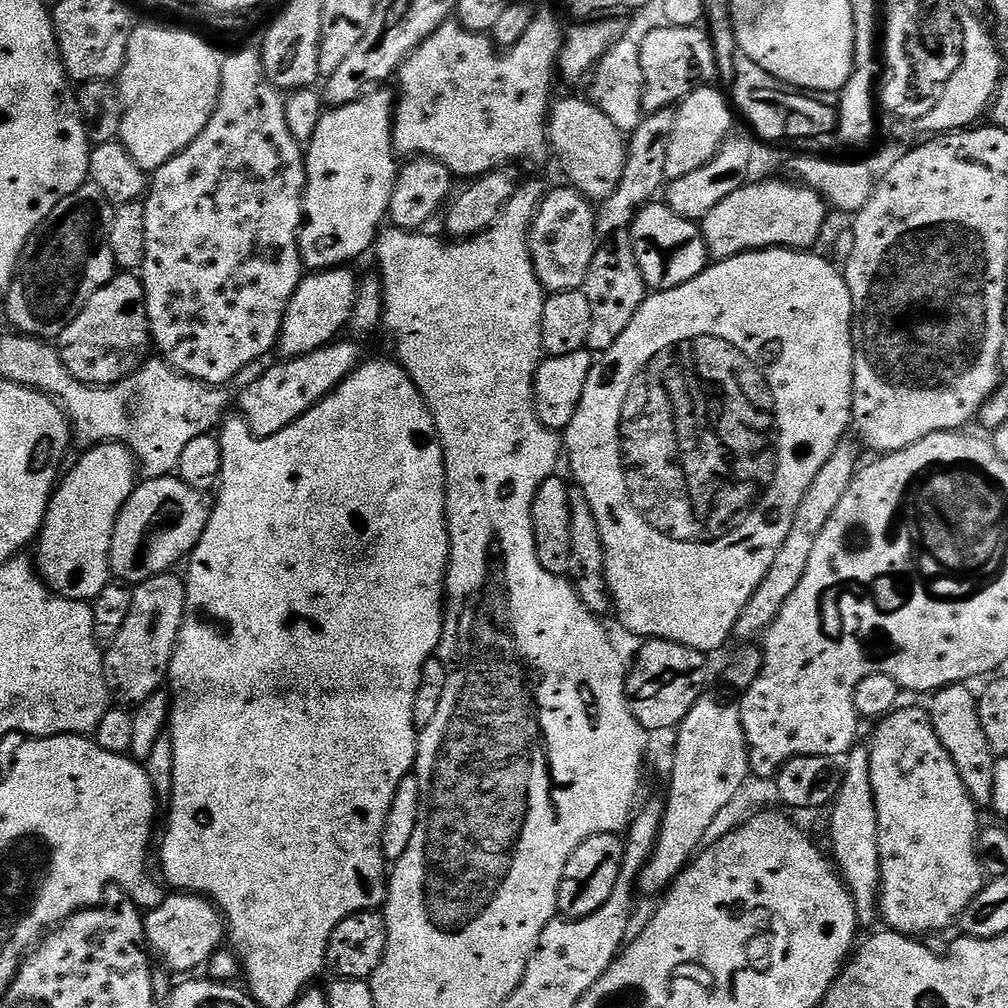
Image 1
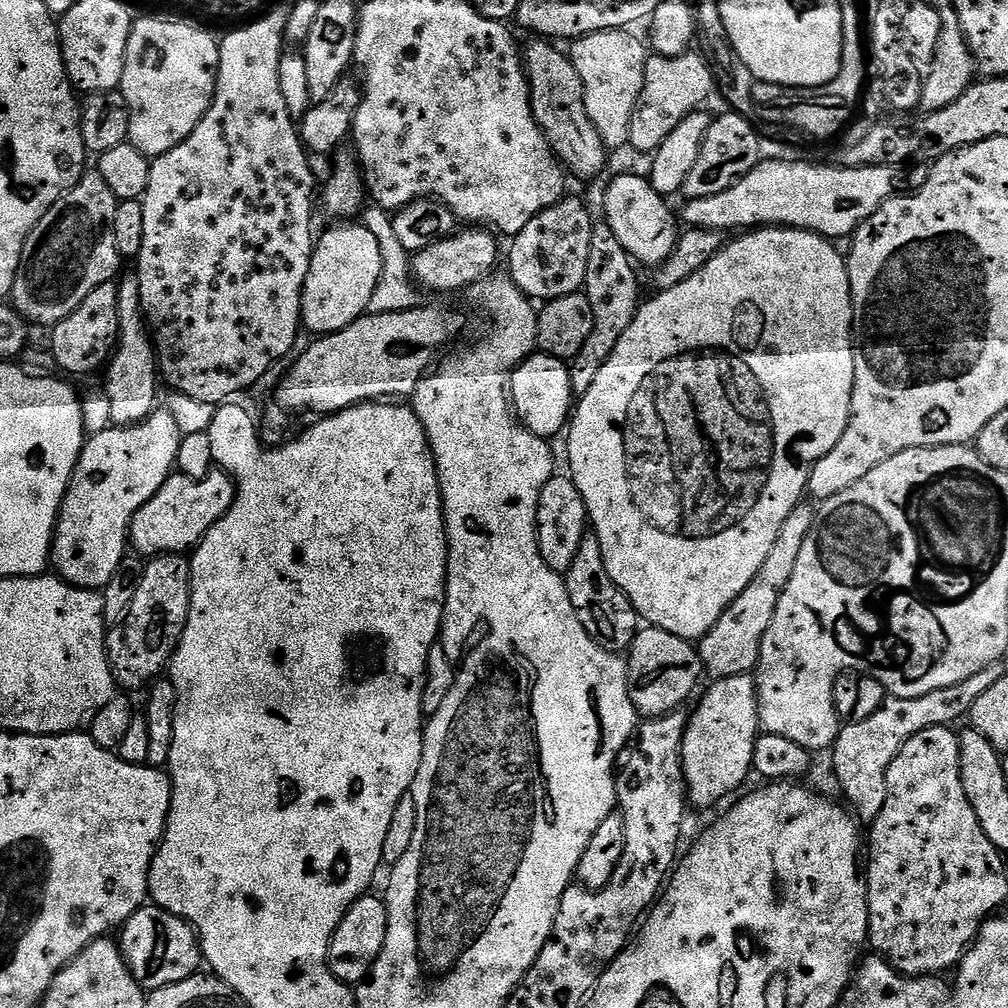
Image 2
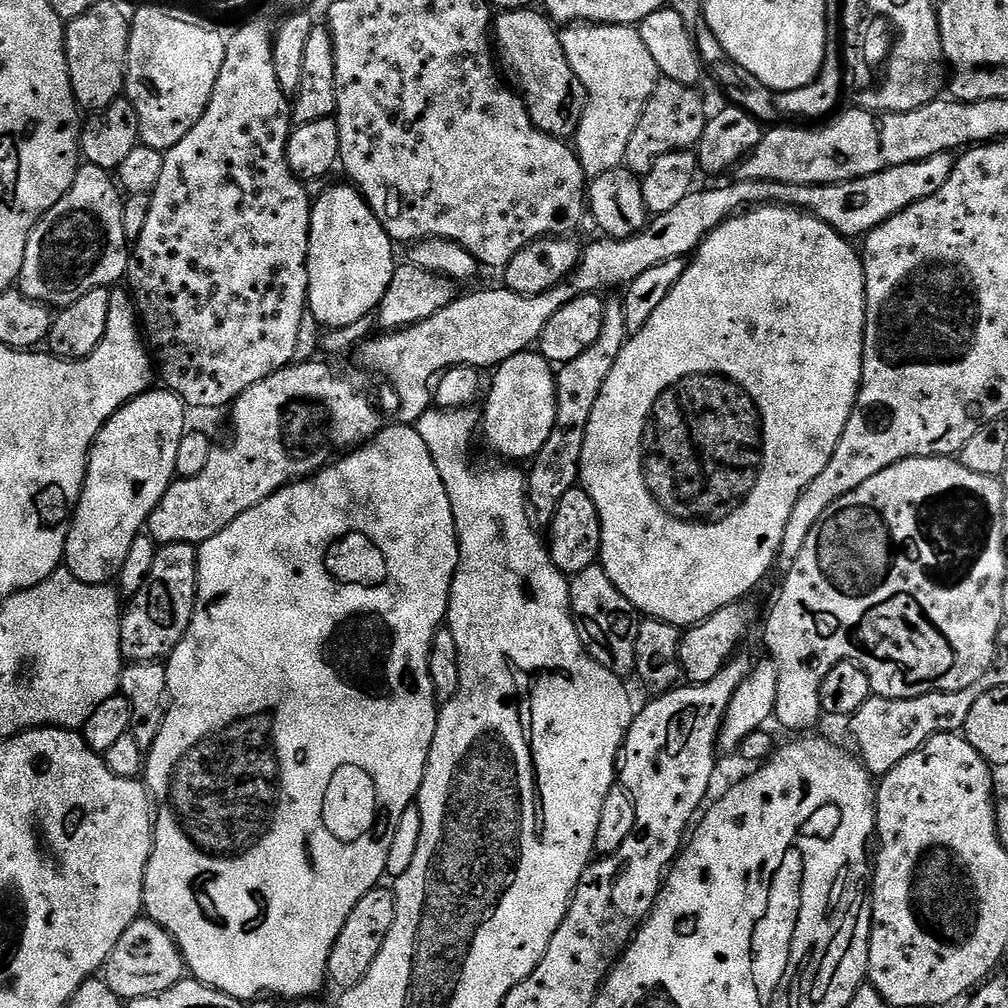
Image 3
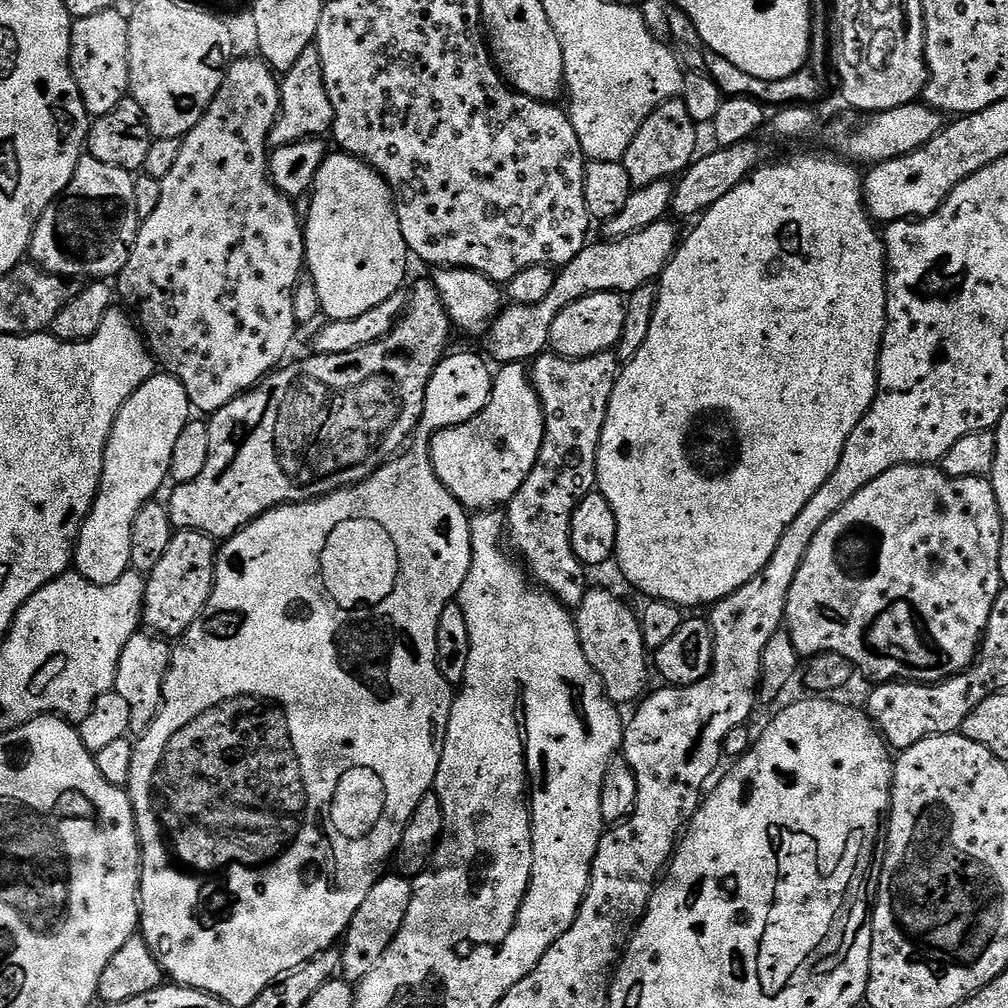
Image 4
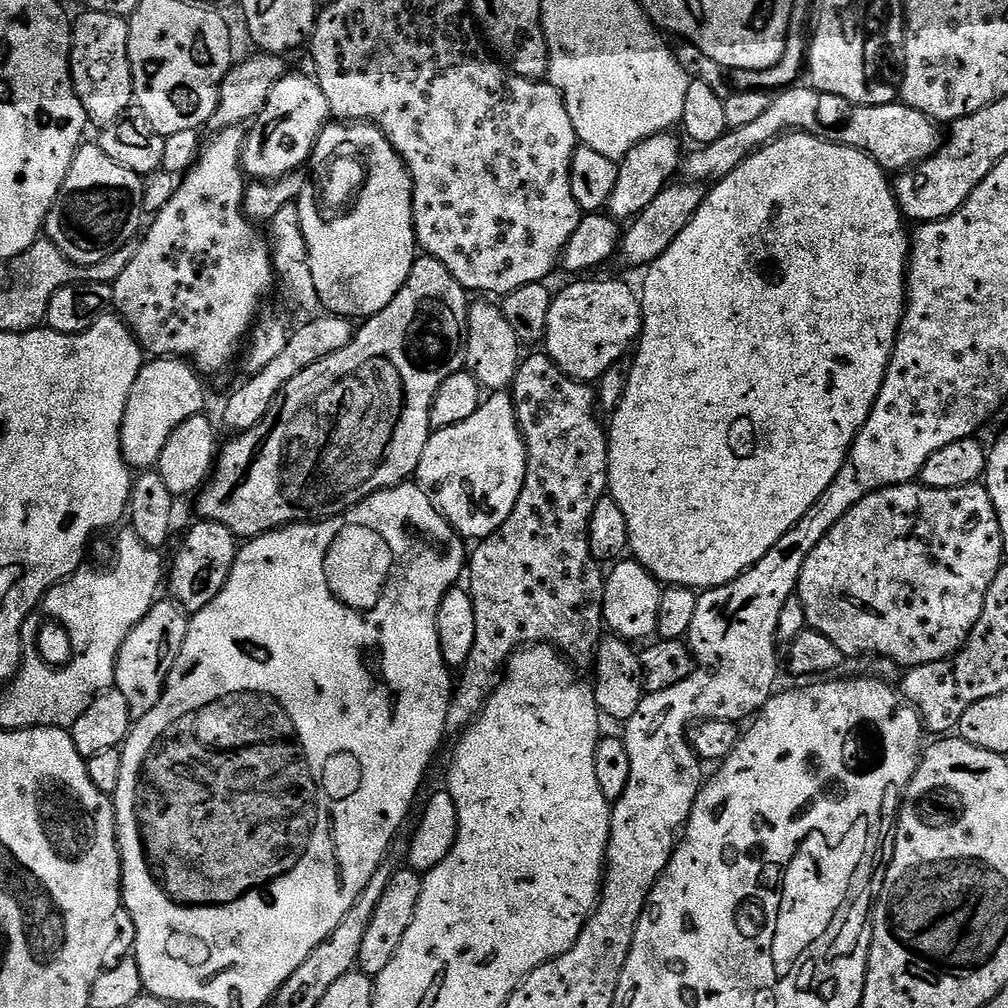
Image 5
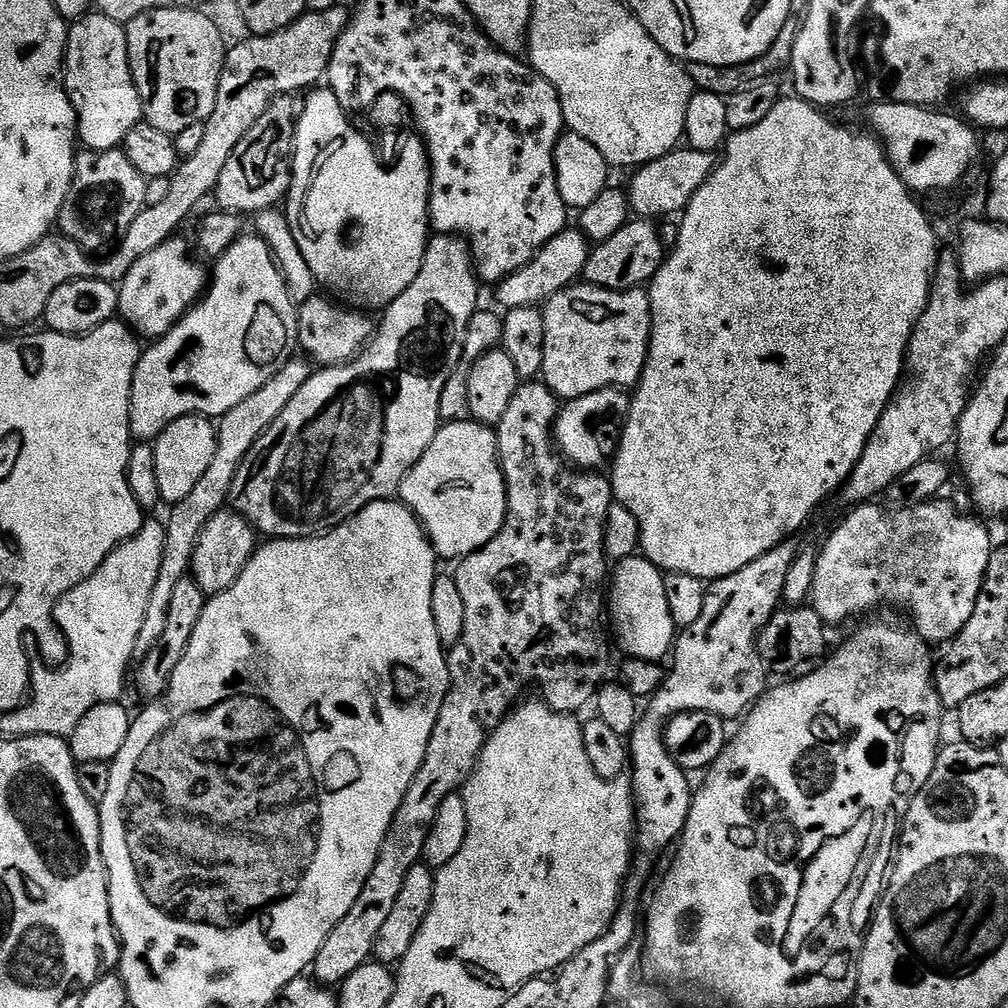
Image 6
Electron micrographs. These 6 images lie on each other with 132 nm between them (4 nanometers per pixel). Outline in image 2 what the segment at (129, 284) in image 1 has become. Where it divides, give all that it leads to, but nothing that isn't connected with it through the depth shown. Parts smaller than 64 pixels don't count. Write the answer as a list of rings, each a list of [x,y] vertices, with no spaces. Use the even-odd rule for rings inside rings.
[[[103,284],[98,286],[98,290],[90,290],[82,306],[78,306],[78,310],[74,310],[64,320],[59,320],[51,332],[50,355],[55,367],[61,368],[61,373],[73,372],[76,376],[88,376],[100,367],[101,371],[109,363],[120,338],[116,284]]]

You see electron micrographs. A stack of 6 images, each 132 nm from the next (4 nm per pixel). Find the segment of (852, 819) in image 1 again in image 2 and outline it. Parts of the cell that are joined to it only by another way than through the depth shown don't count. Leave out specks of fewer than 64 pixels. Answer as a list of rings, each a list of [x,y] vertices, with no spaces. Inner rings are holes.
[[[1003,663],[991,664],[986,666],[986,670],[978,670],[974,678],[966,678],[966,682],[958,682],[942,690],[930,690],[930,694],[922,694],[922,698],[898,698],[893,695],[885,699],[884,705],[874,710],[870,718],[862,718],[862,722],[841,727],[836,735],[836,743],[830,749],[832,768],[844,791],[843,799],[850,805],[855,819],[861,825],[871,825],[878,814],[882,814],[882,806],[886,806],[886,774],[890,770],[890,762],[898,758],[898,750],[902,750],[907,740],[914,738],[914,734],[923,728],[943,728],[955,725],[955,720],[963,716],[965,719],[979,696],[985,690],[990,690],[998,678],[1006,675],[1004,667]]]

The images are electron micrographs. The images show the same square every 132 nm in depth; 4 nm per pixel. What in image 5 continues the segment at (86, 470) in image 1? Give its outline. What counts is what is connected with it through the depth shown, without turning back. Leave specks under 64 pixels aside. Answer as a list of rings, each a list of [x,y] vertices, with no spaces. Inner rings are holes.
[[[156,358],[145,363],[134,382],[134,390],[130,390],[120,431],[122,454],[129,468],[152,470],[159,465],[170,434],[174,434],[186,418],[205,411],[203,382],[201,373],[183,358]]]

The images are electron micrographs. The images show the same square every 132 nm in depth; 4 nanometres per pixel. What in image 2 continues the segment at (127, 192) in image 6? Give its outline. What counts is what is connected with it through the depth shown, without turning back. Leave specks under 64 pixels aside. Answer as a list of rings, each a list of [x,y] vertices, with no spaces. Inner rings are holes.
[[[88,170],[46,214],[42,214],[38,226],[34,226],[26,238],[10,297],[11,307],[25,320],[33,325],[55,326],[82,306],[90,290],[98,290],[98,286],[117,279],[122,263],[114,242],[117,203],[114,190],[106,186],[106,178],[102,178],[100,171]]]

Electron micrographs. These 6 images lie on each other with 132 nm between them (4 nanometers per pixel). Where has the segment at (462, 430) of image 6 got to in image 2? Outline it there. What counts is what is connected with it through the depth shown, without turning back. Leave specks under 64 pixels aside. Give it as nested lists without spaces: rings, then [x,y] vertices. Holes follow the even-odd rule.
[[[533,354],[514,369],[510,385],[512,411],[517,420],[534,434],[545,438],[553,438],[565,431],[574,411],[574,393],[572,390],[572,373],[565,361]]]

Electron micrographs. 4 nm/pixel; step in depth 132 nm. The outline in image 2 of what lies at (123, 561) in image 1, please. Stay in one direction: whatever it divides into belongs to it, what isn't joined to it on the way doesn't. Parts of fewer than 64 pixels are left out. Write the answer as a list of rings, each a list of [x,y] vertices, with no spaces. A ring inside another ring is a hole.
[[[223,470],[209,472],[205,480],[192,480],[188,476],[173,474],[167,482],[132,515],[130,544],[144,558],[184,554],[195,549],[200,539],[217,524],[236,501],[236,485]]]

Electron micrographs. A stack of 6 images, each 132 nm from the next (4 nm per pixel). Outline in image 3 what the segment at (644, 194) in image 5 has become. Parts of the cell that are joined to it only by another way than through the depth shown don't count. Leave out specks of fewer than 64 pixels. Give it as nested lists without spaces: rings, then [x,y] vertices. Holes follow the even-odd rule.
[[[661,79],[657,84],[652,96],[646,102],[644,112],[638,118],[638,126],[634,134],[630,134],[630,146],[626,146],[626,158],[624,164],[628,171],[635,172],[637,176],[643,178],[652,169],[652,164],[662,154],[670,154],[681,150],[692,150],[699,145],[704,127],[708,124],[708,116],[704,112],[704,100],[700,97],[701,89],[690,85],[683,85],[680,82]]]

